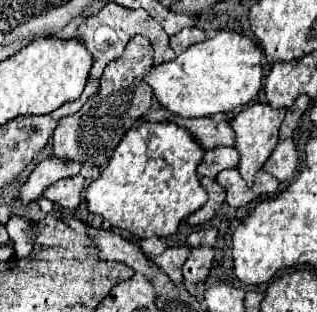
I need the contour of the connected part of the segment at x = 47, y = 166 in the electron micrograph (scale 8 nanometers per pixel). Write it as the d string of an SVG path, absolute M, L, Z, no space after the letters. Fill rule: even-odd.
M48 157L44 161L40 161L34 171L30 173L26 185L22 185L20 189L20 199L24 205L32 203L38 195L44 193L46 187L50 187L54 181L64 179L64 177L74 177L78 175L82 169L80 163L74 161L64 161L60 157Z

